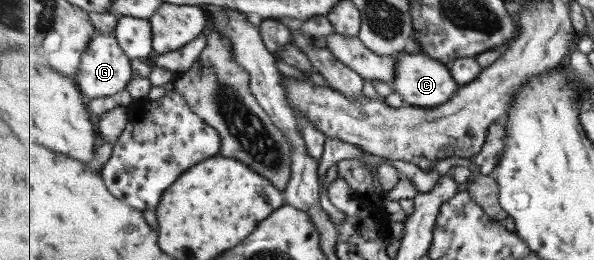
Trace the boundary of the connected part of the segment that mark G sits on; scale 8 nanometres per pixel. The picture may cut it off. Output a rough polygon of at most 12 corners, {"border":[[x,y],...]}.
{"border":[[95,31],[74,78],[86,99],[125,91],[133,60]]}

